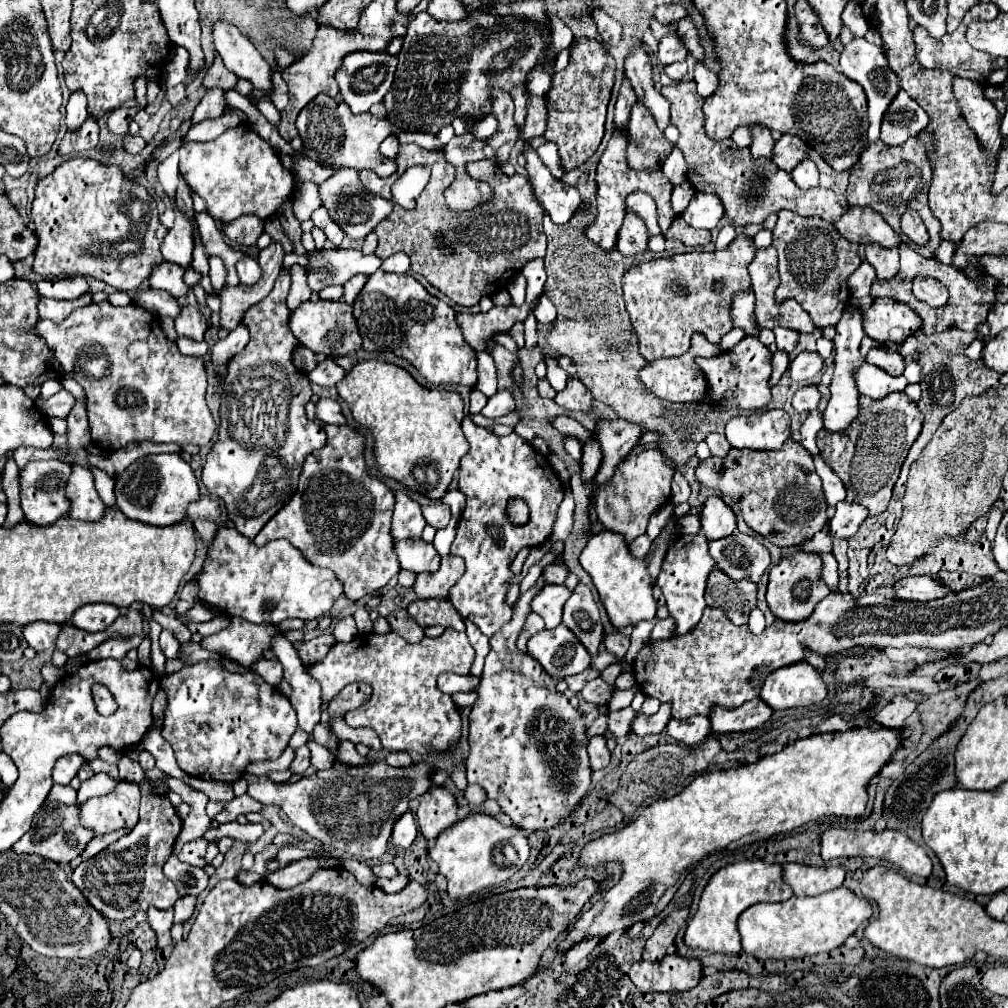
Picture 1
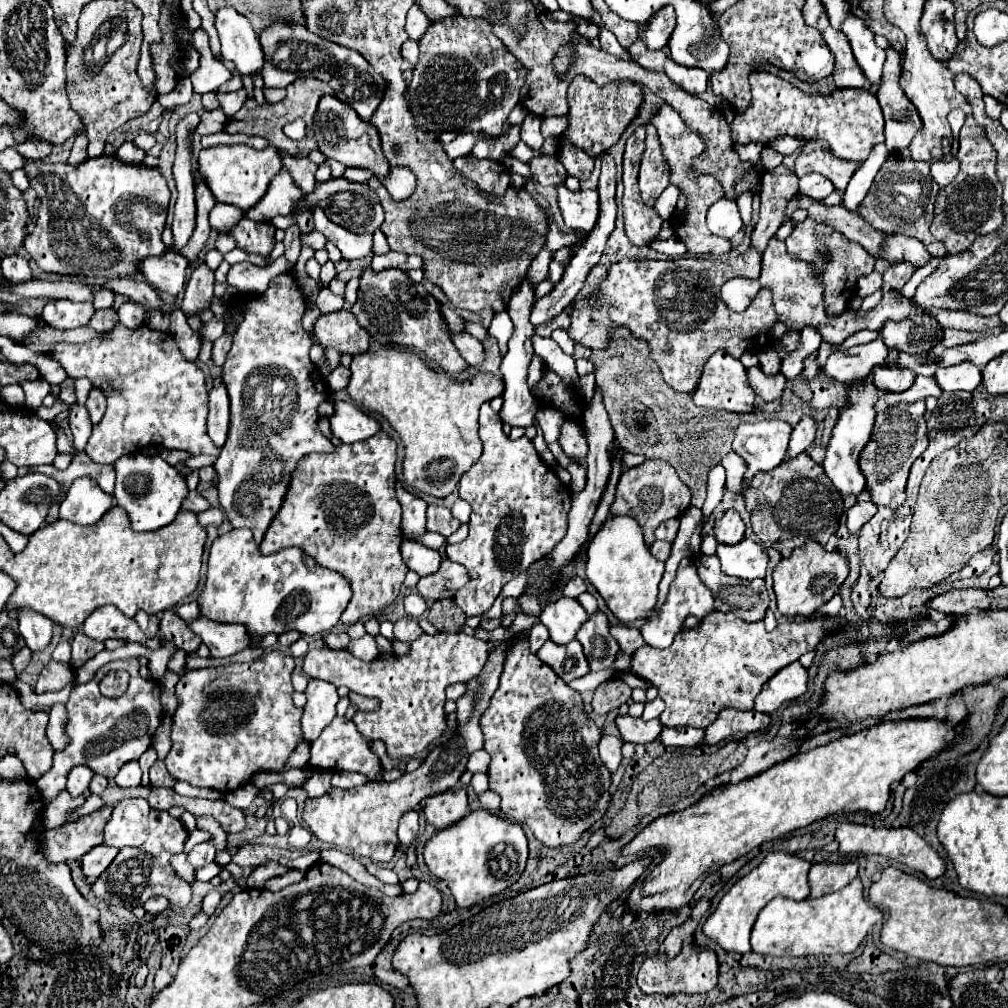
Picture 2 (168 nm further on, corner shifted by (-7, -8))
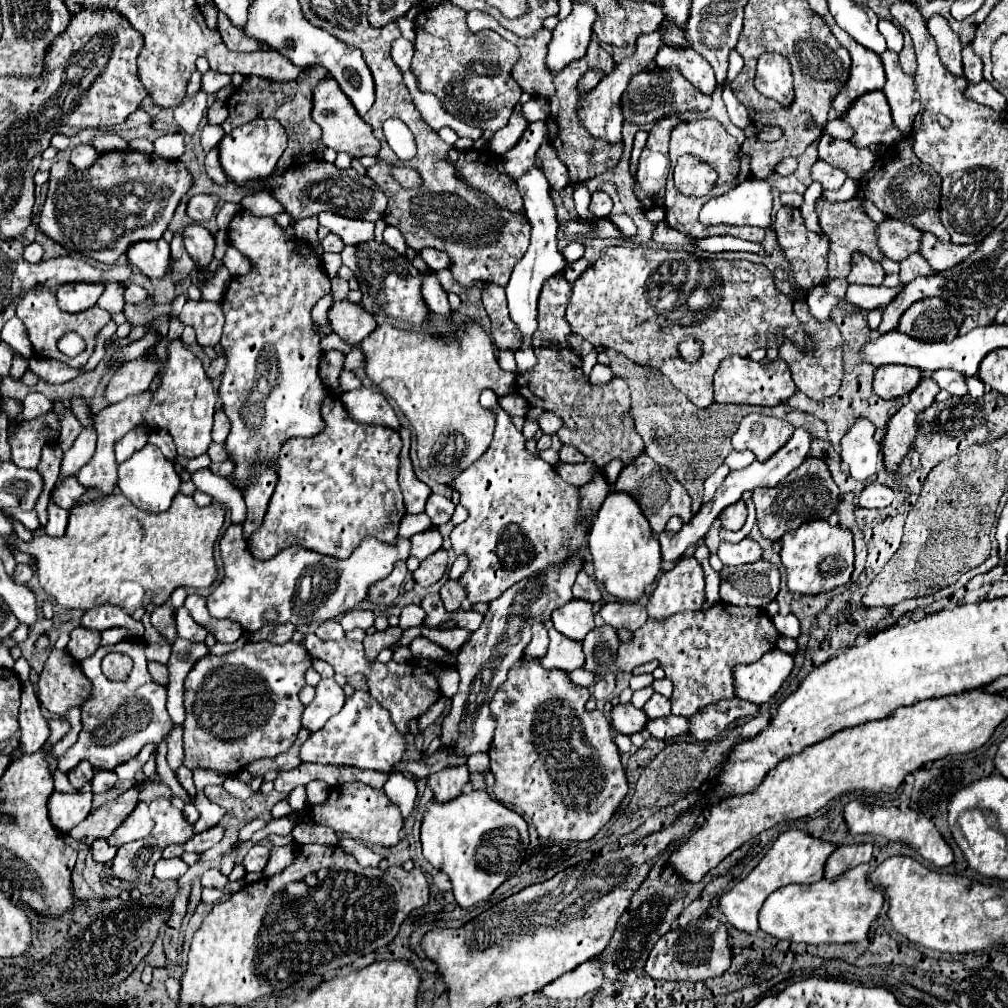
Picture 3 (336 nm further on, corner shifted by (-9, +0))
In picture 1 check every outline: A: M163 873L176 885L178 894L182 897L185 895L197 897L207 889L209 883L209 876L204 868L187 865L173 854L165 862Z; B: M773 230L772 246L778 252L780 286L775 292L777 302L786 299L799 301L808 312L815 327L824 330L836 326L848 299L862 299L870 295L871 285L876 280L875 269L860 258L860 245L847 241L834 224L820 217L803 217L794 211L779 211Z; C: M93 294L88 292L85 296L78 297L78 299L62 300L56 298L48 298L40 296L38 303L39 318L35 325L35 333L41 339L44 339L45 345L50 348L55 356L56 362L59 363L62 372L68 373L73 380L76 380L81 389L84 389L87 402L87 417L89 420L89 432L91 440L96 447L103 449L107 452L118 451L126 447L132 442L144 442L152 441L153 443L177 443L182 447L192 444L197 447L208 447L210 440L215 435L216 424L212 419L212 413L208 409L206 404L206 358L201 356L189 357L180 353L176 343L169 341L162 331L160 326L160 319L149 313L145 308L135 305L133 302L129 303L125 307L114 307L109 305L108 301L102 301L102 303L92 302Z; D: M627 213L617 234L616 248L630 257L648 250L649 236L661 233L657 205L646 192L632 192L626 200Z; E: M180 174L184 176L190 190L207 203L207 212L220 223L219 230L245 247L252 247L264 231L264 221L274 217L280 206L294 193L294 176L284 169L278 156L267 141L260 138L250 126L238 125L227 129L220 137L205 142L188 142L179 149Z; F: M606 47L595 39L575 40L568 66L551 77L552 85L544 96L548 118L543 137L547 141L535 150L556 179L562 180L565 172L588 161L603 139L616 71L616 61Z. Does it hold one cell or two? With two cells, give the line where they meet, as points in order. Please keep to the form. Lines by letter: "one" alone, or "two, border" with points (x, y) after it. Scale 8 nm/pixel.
A: one
B: two, border (862, 260), (847, 278), (847, 287), (851, 295)
C: two, border (92, 302), (76, 308), (61, 322), (39, 318)
D: two, border (627, 210), (631, 209), (645, 222), (648, 236)
E: two, border (264, 220), (255, 214), (249, 213), (238, 216), (234, 220), (222, 221), (220, 223)
F: two, border (547, 141), (550, 140), (557, 147), (557, 153), (562, 168), (565, 171)

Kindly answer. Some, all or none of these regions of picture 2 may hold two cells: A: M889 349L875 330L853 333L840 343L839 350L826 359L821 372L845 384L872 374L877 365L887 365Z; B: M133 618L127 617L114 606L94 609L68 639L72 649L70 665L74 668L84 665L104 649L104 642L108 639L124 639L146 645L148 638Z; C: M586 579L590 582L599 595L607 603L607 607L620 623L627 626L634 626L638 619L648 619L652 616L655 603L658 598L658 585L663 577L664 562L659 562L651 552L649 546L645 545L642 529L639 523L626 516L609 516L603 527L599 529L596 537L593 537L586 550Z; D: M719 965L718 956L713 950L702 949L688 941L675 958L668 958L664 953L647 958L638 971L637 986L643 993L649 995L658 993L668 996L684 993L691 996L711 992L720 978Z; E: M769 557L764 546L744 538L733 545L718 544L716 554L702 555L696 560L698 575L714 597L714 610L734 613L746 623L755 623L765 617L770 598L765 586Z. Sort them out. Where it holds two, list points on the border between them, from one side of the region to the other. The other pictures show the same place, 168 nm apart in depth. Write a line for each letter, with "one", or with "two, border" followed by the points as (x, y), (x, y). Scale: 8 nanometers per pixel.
A: two, border (879, 337), (877, 336), (869, 342), (857, 344), (845, 350), (837, 350)
B: two, border (79, 628), (88, 637), (103, 642)
C: one
D: one
E: two, border (716, 554), (720, 568), (726, 574), (749, 580), (752, 578), (762, 579)

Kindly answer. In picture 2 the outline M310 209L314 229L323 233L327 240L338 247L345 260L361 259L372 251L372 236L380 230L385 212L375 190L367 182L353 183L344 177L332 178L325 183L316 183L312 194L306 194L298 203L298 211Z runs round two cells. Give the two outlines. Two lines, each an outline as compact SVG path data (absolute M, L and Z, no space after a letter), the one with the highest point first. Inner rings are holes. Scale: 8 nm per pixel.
M344 177L332 178L321 184L316 183L312 194L304 195L298 203L298 211L311 209L314 206L323 208L325 215L333 223L359 235L373 236L375 231L380 230L385 218L385 212L375 190L371 189L367 182L353 183L345 180Z
M320 206L311 207L310 213L314 218L314 229L323 233L327 240L337 246L345 260L361 259L371 253L372 236L351 233L351 231L333 223Z

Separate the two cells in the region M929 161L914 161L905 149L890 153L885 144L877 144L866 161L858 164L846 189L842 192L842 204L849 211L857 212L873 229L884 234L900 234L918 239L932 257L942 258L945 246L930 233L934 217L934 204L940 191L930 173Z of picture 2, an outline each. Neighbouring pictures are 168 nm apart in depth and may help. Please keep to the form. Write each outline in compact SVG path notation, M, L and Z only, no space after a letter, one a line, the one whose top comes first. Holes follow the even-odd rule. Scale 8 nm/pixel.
M877 144L871 150L867 160L858 164L858 168L854 171L845 191L842 192L842 204L849 211L856 212L861 201L869 192L875 175L889 155L890 152L885 144Z
M908 149L890 153L856 212L873 229L884 234L900 234L918 239L932 257L942 258L946 254L945 246L930 233L934 204L940 191L929 171L931 164L929 161L914 161Z

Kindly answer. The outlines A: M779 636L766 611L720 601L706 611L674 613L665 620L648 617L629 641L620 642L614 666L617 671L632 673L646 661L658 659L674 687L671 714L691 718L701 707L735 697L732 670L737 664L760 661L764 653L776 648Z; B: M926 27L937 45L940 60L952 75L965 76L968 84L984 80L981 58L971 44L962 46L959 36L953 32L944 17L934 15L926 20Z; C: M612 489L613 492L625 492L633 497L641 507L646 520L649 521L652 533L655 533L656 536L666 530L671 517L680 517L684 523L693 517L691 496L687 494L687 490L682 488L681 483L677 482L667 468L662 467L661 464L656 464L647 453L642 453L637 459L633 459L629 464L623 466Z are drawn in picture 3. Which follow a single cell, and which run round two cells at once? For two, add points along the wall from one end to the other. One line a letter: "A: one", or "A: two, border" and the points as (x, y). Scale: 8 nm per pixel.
A: one
B: two, border (963, 46), (961, 50), (961, 64), (964, 75)
C: one

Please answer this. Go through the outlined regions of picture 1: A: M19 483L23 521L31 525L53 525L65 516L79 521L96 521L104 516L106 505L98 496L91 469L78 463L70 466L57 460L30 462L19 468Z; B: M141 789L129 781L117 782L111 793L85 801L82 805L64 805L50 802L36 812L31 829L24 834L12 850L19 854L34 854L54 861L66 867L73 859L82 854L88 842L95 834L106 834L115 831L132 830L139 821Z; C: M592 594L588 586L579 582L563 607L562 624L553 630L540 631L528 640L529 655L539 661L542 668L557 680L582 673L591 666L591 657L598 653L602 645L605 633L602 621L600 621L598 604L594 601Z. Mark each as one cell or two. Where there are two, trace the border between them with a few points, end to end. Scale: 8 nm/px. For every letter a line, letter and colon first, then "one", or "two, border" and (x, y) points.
A: two, border (71, 466), (64, 485), (64, 495), (68, 501), (67, 515)
B: two, border (79, 805), (80, 822), (95, 833)
C: two, border (562, 624), (576, 637), (591, 656)

